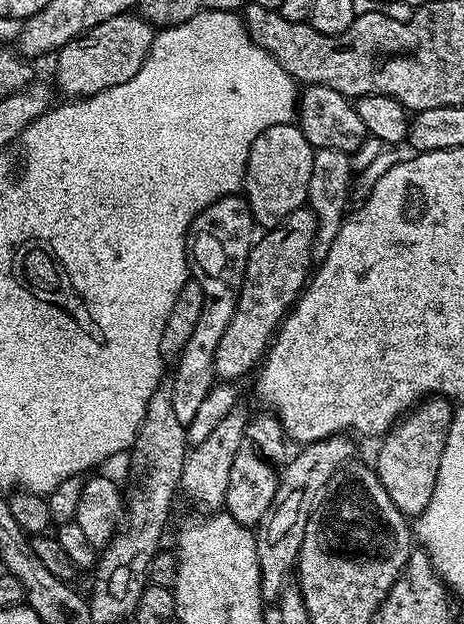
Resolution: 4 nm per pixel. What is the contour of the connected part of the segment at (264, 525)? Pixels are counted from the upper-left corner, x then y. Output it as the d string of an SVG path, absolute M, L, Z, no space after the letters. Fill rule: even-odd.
M331 434L318 442L302 445L298 449L301 451L283 466L279 488L275 492L275 500L267 520L258 522L255 527L255 552L259 552L261 597L266 603L276 603L296 571L297 557L303 548L303 536L307 536L307 520L316 510L327 484L356 452L357 446L352 440L354 441L352 437L345 434Z

